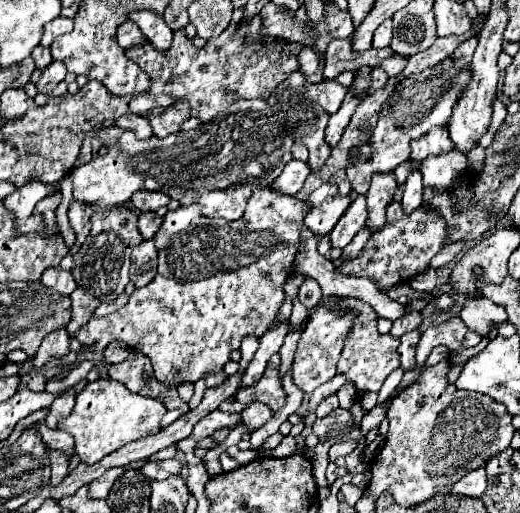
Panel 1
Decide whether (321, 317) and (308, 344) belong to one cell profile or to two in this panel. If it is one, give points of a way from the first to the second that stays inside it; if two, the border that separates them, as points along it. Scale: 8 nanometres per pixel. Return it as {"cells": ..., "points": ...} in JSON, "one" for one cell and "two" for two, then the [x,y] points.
{"cells":"one","points":[[310,330]]}

